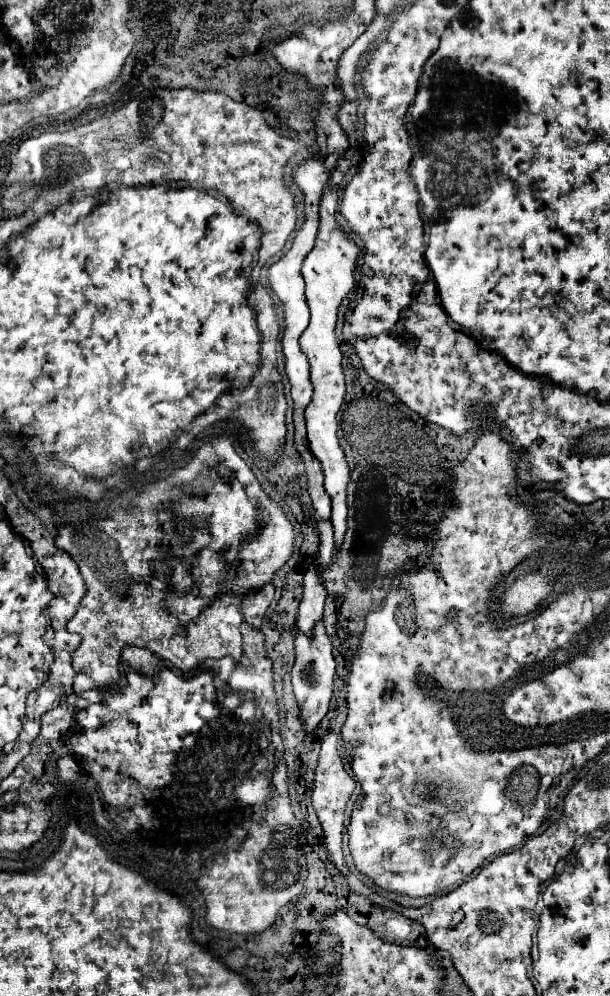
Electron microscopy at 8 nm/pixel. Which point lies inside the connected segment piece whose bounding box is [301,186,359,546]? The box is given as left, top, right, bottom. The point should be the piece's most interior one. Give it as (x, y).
(328, 271)

